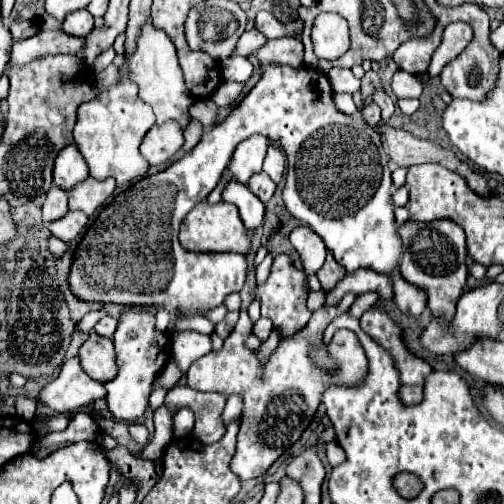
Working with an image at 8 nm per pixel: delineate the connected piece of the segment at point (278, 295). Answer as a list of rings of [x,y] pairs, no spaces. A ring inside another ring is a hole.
[[[276,256],[274,264],[270,268],[268,280],[264,284],[256,284],[256,288],[252,292],[252,298],[260,300],[262,316],[272,320],[274,330],[278,330],[280,340],[284,340],[284,338],[294,336],[296,332],[300,332],[308,324],[308,320],[312,316],[312,312],[306,308],[308,294],[310,294],[310,288],[306,286],[304,270],[296,268],[288,256]]]

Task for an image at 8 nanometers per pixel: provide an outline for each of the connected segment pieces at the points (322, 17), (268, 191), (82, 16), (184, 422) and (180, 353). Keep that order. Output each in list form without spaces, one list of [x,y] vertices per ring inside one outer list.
[[[336,13],[319,14],[312,26],[312,42],[318,58],[340,58],[350,46],[347,21]]]
[[[258,172],[248,180],[248,188],[266,204],[274,194],[274,182],[266,172]]]
[[[76,10],[76,12],[70,12],[66,18],[64,18],[64,26],[62,30],[72,34],[72,36],[88,36],[94,28],[94,18],[90,16],[88,10]]]
[[[182,408],[180,412],[176,412],[176,416],[174,416],[174,438],[188,436],[192,432],[192,428],[194,428],[192,412],[188,408]]]
[[[188,330],[172,336],[172,356],[182,372],[186,372],[194,360],[208,354],[210,350],[212,350],[212,340],[208,334]]]

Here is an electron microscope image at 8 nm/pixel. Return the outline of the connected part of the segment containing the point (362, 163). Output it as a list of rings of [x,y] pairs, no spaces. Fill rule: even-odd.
[[[270,64],[266,66],[262,78],[258,80],[258,84],[242,98],[242,102],[238,106],[232,108],[232,112],[228,114],[228,118],[224,118],[222,122],[218,122],[212,130],[206,130],[202,134],[202,140],[188,152],[184,154],[178,162],[174,162],[170,168],[166,168],[164,172],[158,172],[154,176],[146,176],[142,178],[140,182],[132,184],[128,190],[124,190],[122,194],[118,194],[114,198],[114,202],[104,208],[100,212],[100,216],[94,220],[94,224],[90,226],[90,230],[86,232],[86,236],[82,238],[78,250],[76,250],[76,258],[74,258],[74,264],[72,264],[72,270],[70,270],[70,288],[72,292],[82,298],[82,300],[92,300],[92,302],[116,302],[116,304],[128,304],[128,306],[164,306],[166,310],[170,310],[172,316],[192,316],[194,312],[200,312],[200,310],[208,310],[208,308],[216,308],[224,302],[224,298],[232,292],[240,292],[242,286],[244,286],[248,265],[247,260],[244,260],[244,256],[240,254],[232,254],[232,252],[224,253],[204,253],[204,252],[190,252],[184,250],[178,242],[178,228],[184,220],[184,216],[198,204],[202,202],[220,182],[220,176],[222,172],[226,170],[226,166],[230,164],[230,158],[236,150],[236,146],[254,136],[254,134],[264,134],[266,138],[270,140],[276,140],[282,150],[286,152],[286,160],[288,160],[288,168],[286,168],[286,186],[284,186],[284,202],[286,202],[286,208],[290,214],[294,214],[300,222],[304,222],[306,226],[310,226],[314,232],[320,232],[324,244],[328,246],[328,250],[332,250],[334,258],[338,264],[344,266],[346,272],[356,272],[358,268],[372,268],[380,274],[390,274],[396,266],[398,266],[398,260],[402,256],[402,242],[398,238],[398,230],[396,230],[396,220],[394,220],[394,202],[392,202],[392,178],[390,178],[390,168],[388,168],[388,154],[384,150],[384,146],[380,146],[380,134],[368,126],[360,116],[348,116],[340,110],[336,110],[334,106],[334,100],[332,100],[332,86],[328,82],[328,76],[316,68],[306,68],[306,66],[300,66],[300,68],[292,68],[292,66],[282,66],[282,64]]]

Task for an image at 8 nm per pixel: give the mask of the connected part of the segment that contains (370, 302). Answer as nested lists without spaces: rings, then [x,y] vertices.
[[[366,292],[366,294],[360,294],[354,300],[352,308],[350,308],[350,314],[354,314],[356,318],[360,318],[368,308],[372,308],[376,302],[380,300],[380,296],[376,292]]]

